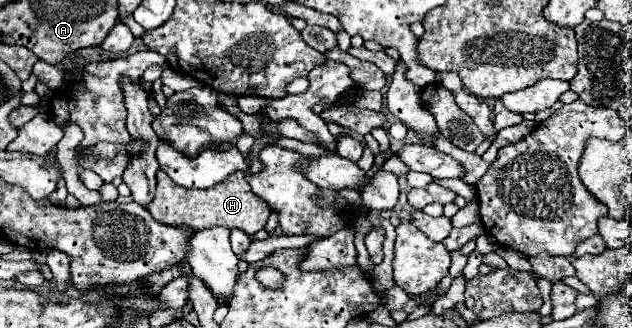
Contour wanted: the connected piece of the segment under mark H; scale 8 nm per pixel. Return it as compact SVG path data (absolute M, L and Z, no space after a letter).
M158 172L158 186L156 186L156 196L152 204L148 206L148 212L152 214L154 220L170 226L180 226L180 228L212 228L212 226L224 226L224 228L240 228L246 234L254 236L258 230L262 230L268 222L268 216L272 208L258 198L244 172L232 172L224 182L204 188L204 190L192 190L192 188L182 188L174 184L168 174Z

